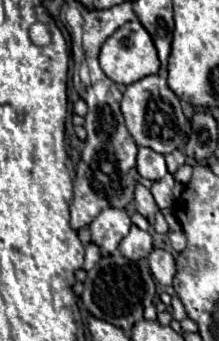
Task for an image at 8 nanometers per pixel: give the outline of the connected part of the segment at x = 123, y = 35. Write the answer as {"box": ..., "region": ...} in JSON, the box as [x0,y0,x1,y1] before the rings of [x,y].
{"box":[100,20,158,84],"region":[[[132,20],[124,26],[120,26],[104,44],[100,50],[100,66],[108,78],[112,78],[118,84],[132,84],[148,74],[158,72],[158,54],[152,44],[150,34],[144,30],[144,26],[138,20]]]}

